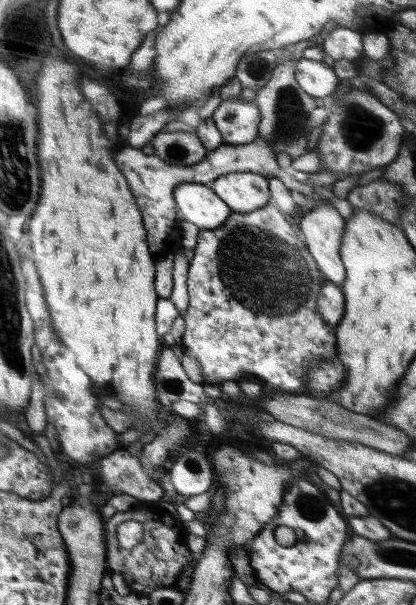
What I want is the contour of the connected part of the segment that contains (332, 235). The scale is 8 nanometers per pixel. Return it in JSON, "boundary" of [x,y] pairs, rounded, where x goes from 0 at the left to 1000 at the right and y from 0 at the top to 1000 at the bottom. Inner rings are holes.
{"boundary":[[[793,331],[760,337],[721,362],[721,382],[733,388],[733,405],[755,425],[767,450],[813,474],[820,474],[832,456],[829,440],[815,418],[829,370],[832,364],[810,350]]]}

